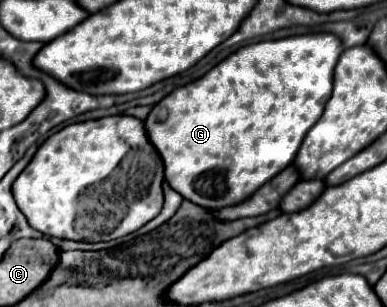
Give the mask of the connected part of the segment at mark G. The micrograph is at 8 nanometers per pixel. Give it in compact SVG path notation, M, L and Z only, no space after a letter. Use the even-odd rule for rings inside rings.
M331 32L265 40L233 52L203 78L189 82L159 104L147 116L147 132L165 162L167 182L187 200L203 208L221 210L235 206L287 168L311 126L321 118L333 92L333 68L343 52L343 42Z

